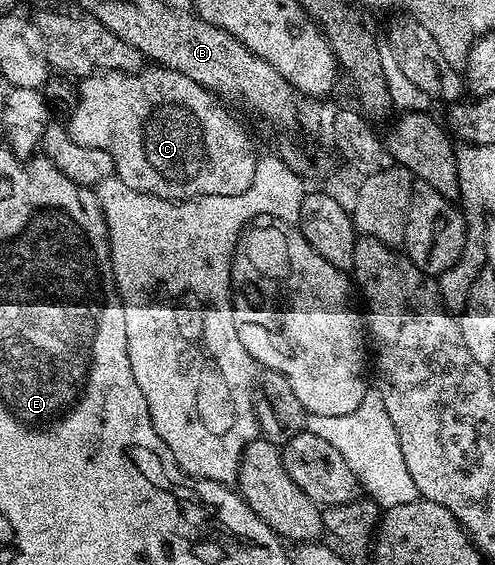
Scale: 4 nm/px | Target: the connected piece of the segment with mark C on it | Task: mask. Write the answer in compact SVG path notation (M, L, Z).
M151 64L133 74L122 74L119 70L105 70L98 74L91 74L78 83L77 89L79 99L75 105L75 111L65 122L69 136L73 136L73 140L77 140L77 144L85 148L101 148L101 152L109 152L109 156L113 156L115 177L129 184L129 188L137 188L137 192L152 194L163 198L166 202L185 202L188 198L200 198L201 196L237 196L253 184L257 151L251 143L250 136L243 131L242 124L230 114L232 111L218 97L213 96L211 91L201 88L201 84L189 80L189 76L164 66Z

